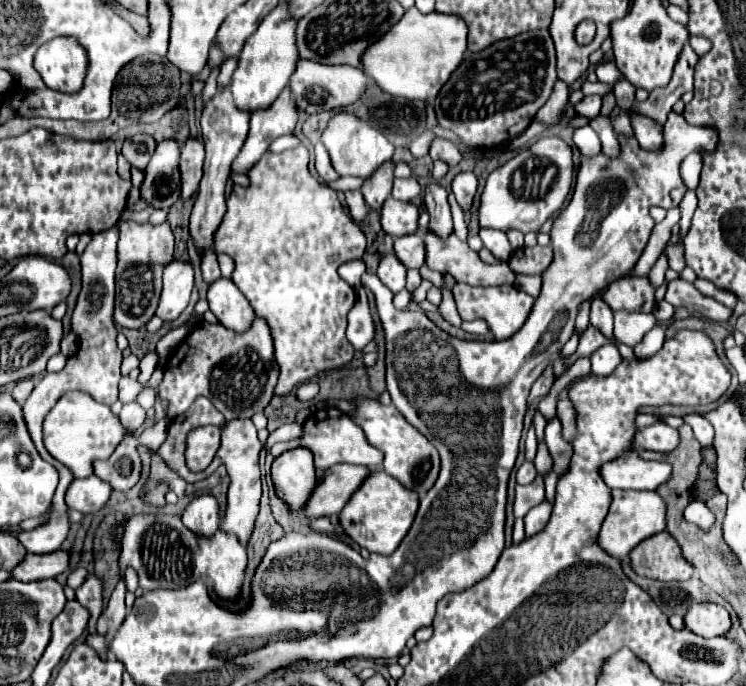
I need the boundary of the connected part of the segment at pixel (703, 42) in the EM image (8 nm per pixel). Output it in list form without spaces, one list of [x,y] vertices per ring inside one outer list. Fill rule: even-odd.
[[[691,35],[689,38],[689,42],[690,42],[693,50],[699,57],[701,57],[701,56],[705,55],[707,52],[709,52],[709,50],[712,47],[711,42],[708,39],[703,38],[703,37]]]

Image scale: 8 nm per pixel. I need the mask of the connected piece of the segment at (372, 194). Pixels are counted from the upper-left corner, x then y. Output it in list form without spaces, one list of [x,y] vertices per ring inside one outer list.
[[[389,160],[389,162],[383,162],[377,172],[365,180],[361,192],[363,192],[363,198],[367,202],[369,208],[373,210],[381,210],[381,204],[389,198],[391,194],[391,186],[393,186],[393,166],[395,162]]]

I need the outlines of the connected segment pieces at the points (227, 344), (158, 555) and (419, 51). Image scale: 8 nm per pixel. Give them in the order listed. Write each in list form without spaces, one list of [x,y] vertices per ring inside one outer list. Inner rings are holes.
[[[255,316],[253,326],[243,334],[237,334],[221,324],[201,322],[167,360],[159,396],[169,400],[169,418],[183,414],[197,396],[209,398],[227,420],[251,418],[273,398],[277,378],[279,370],[273,358],[273,340],[265,318]]]
[[[135,514],[129,518],[125,528],[125,540],[119,552],[119,582],[115,594],[123,596],[125,570],[133,568],[139,576],[139,588],[157,590],[157,588],[185,588],[197,580],[205,580],[223,598],[235,598],[241,586],[243,570],[247,564],[247,552],[233,538],[233,534],[221,534],[221,528],[213,538],[197,538],[191,530],[185,530],[181,516],[177,514]]]
[[[409,8],[389,34],[383,34],[361,54],[361,68],[387,94],[409,100],[435,100],[441,86],[461,64],[465,52],[467,26],[461,18],[439,12],[423,14],[417,8]]]

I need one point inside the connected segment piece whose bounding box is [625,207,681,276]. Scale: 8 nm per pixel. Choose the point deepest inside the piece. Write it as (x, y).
(660, 234)

